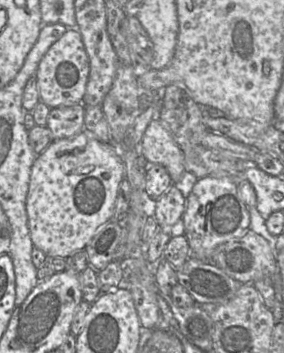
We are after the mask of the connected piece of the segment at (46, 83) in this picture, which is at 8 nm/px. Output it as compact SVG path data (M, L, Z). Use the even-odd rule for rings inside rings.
M76 27L65 33L45 53L36 71L39 98L50 108L82 103L90 72L89 58Z

